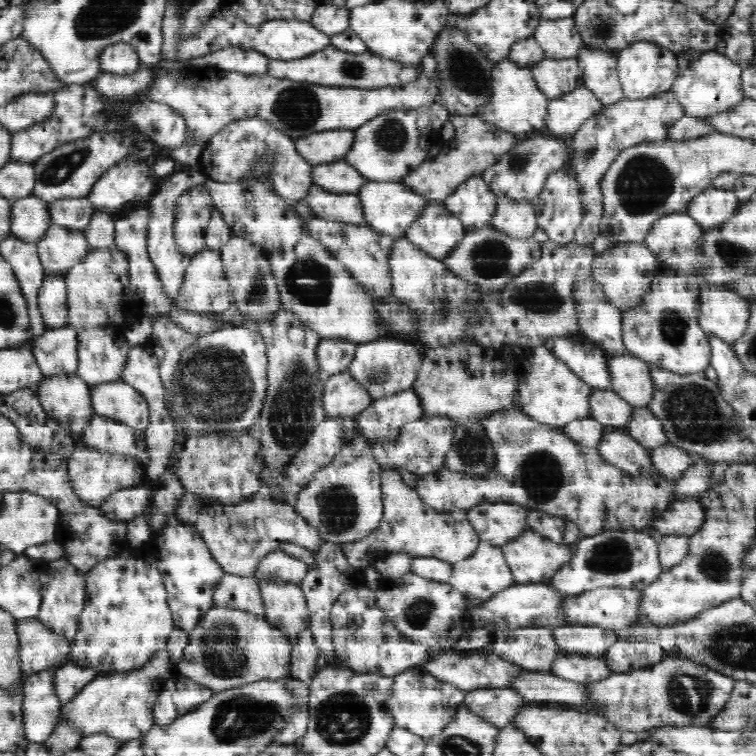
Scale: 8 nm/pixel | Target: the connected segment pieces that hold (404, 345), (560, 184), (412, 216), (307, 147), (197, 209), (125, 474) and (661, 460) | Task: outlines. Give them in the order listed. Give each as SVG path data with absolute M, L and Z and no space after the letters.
M381 337L356 344L354 360L348 366L347 371L375 401L410 389L418 376L422 361L423 354L420 354L420 350L413 343Z
M563 169L551 170L548 173L545 188L530 202L538 218L538 227L548 233L549 241L560 246L575 241L575 232L586 211L582 207L580 191L574 178L568 178L568 174Z
M369 181L365 187L358 191L365 210L365 225L374 231L393 236L397 239L406 238L406 231L417 219L421 219L422 212L429 207L428 198L420 193L413 192L400 181L376 182Z
M334 129L312 134L296 141L301 155L311 165L339 161L356 142L354 129Z
M206 186L190 188L178 199L173 235L178 251L194 256L205 249L205 234L211 219L213 199Z
M79 445L71 454L67 466L74 492L93 507L99 507L117 490L139 485L148 480L146 466L137 459L122 454L102 453L98 449L86 448L82 445Z
M672 444L654 448L650 450L650 453L654 468L658 469L664 478L674 481L682 476L684 470L697 464L698 460L697 455L689 454Z

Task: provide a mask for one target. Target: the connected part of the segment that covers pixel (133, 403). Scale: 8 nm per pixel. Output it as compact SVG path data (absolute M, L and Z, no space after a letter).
M126 381L92 386L94 414L136 429L144 434L149 425L149 406L145 396Z

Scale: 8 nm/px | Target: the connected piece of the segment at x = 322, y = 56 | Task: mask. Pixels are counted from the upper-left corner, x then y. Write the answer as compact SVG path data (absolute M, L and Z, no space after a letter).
M334 45L324 48L322 52L316 52L299 59L279 61L268 60L267 74L273 77L286 78L290 80L300 80L314 82L314 84L333 87L354 87L375 89L385 85L405 85L411 82L421 72L420 68L414 65L406 65L382 58L377 54L364 52L362 54L352 54L336 48Z

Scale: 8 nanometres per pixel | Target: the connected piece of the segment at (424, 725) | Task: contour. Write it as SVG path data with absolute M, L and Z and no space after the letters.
M413 667L394 676L387 698L387 711L390 712L396 727L406 728L412 733L417 733L425 741L430 740L436 733L442 732L451 722L451 717L463 705L468 692L462 691L454 685L434 679L427 675L420 667Z

